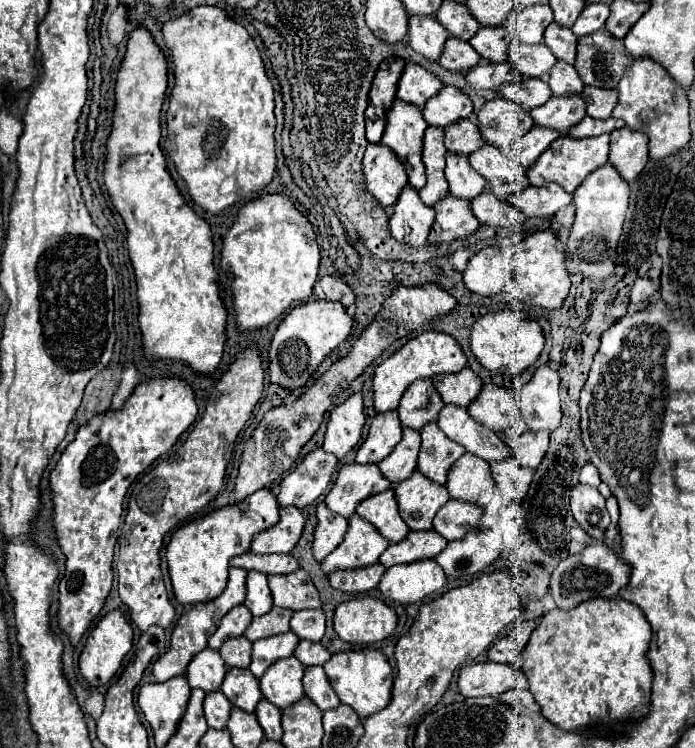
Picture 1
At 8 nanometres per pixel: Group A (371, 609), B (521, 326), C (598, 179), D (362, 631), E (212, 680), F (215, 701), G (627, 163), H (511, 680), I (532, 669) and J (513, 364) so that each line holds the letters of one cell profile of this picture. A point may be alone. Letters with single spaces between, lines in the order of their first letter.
A D
B J
C
E
F
G
H
I

